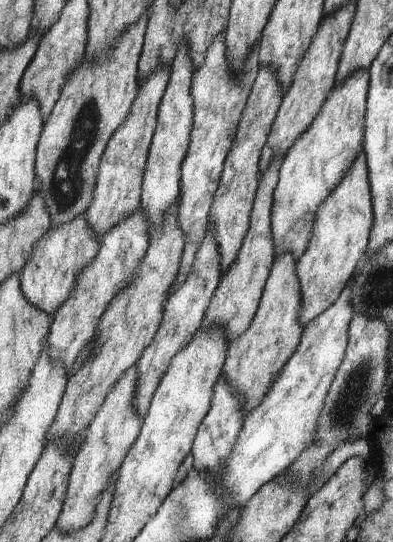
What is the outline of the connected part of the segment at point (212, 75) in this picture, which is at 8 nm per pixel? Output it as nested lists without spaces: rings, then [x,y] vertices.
[[[221,33],[211,42],[204,53],[204,64],[196,73],[193,73],[192,141],[181,168],[181,206],[179,206],[179,214],[177,214],[177,222],[179,222],[181,230],[185,231],[185,248],[183,256],[181,256],[180,272],[177,274],[176,281],[173,282],[172,289],[169,290],[169,296],[172,295],[172,292],[179,290],[185,284],[185,280],[189,278],[189,274],[193,272],[193,261],[207,232],[212,197],[219,187],[224,158],[231,150],[236,136],[236,126],[240,122],[259,68],[255,50],[249,57],[245,74],[233,74],[233,71],[229,70],[228,61],[225,58],[226,53],[224,33]]]

